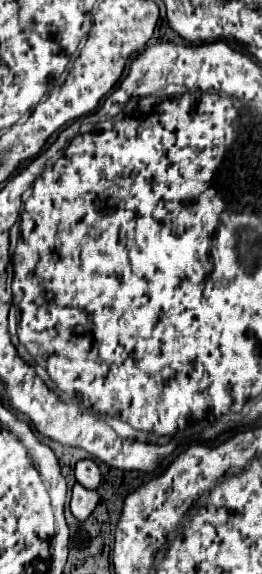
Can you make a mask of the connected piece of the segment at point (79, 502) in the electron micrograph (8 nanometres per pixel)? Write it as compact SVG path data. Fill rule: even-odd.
M74 484L72 500L70 500L70 510L72 510L74 518L86 520L94 512L96 504L98 504L98 494L94 490L86 490L84 486Z

